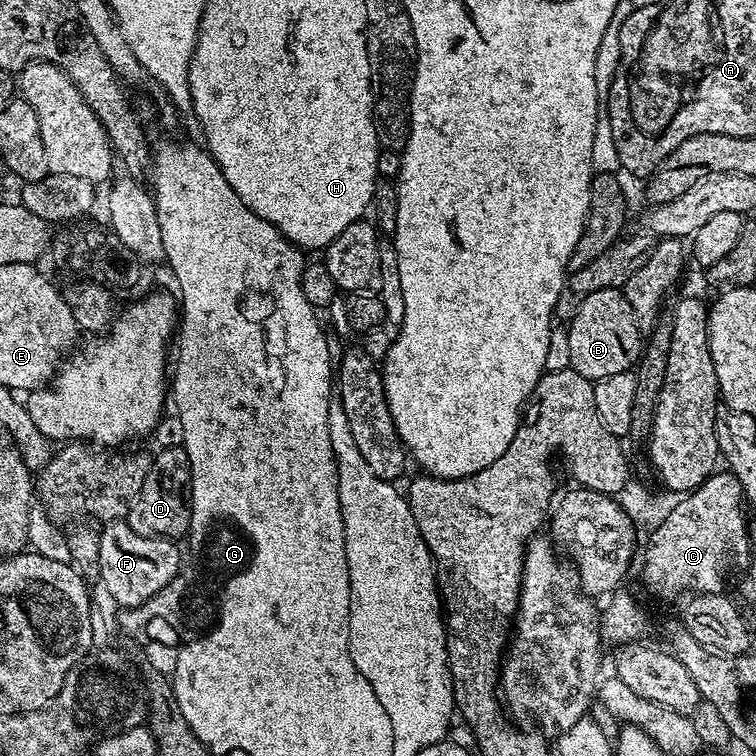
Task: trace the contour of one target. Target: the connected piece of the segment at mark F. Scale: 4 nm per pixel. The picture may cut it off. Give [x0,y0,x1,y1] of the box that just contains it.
[96,522,181,609]

